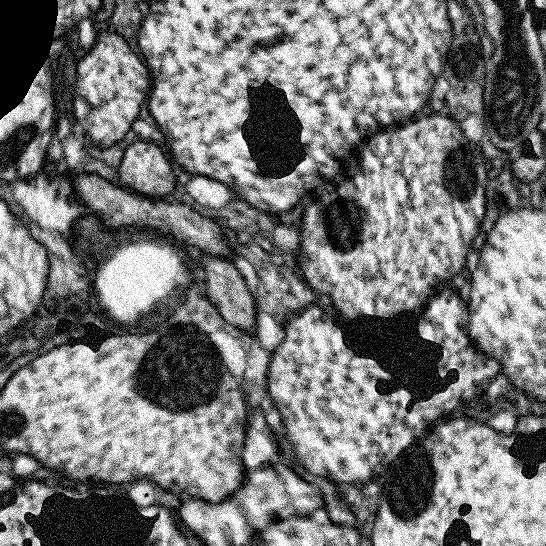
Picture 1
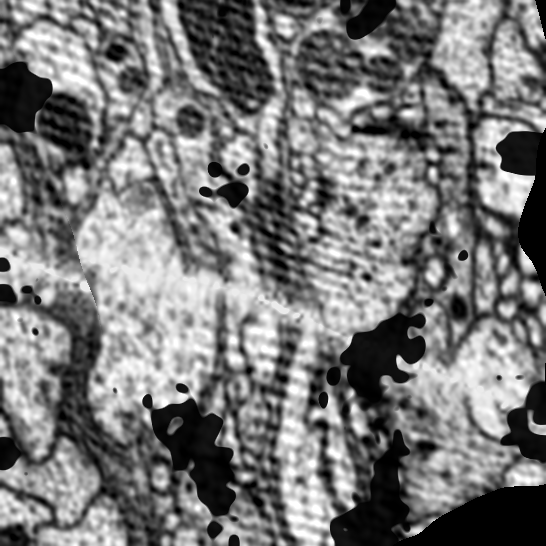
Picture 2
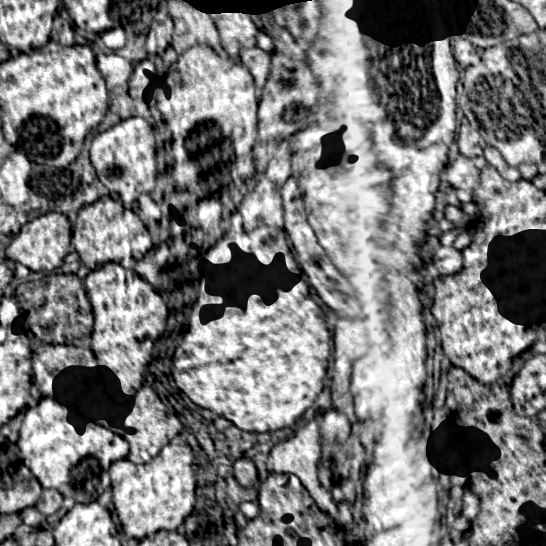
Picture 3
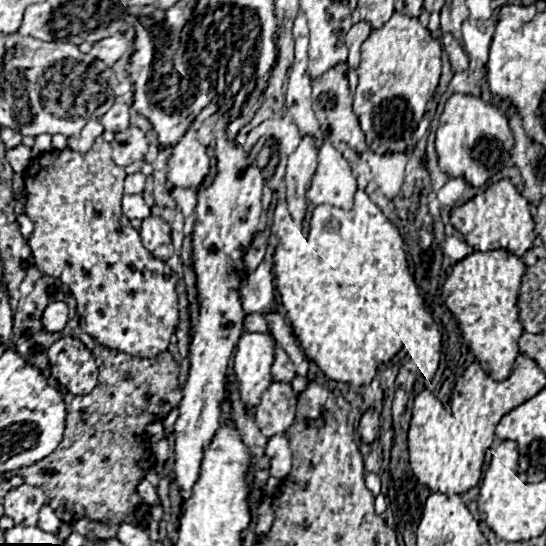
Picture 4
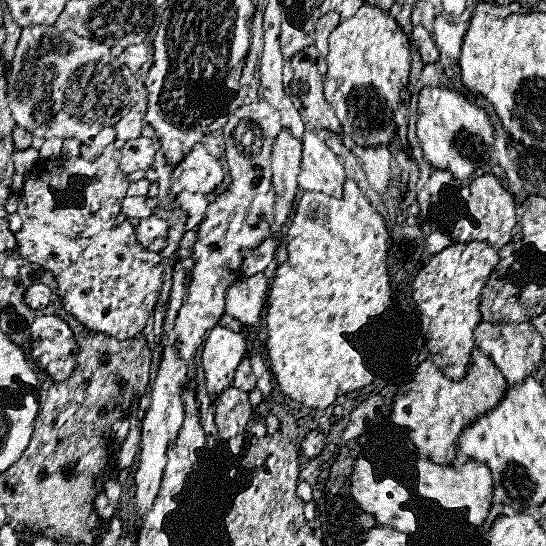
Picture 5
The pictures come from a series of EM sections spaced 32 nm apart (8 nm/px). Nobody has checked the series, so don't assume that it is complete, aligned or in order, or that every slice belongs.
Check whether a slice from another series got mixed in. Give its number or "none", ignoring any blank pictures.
1

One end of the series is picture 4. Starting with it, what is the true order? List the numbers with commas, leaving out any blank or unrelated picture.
4, 5, 2, 3

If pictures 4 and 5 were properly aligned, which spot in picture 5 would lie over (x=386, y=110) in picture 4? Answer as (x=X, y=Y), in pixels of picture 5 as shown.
(x=359, y=97)

